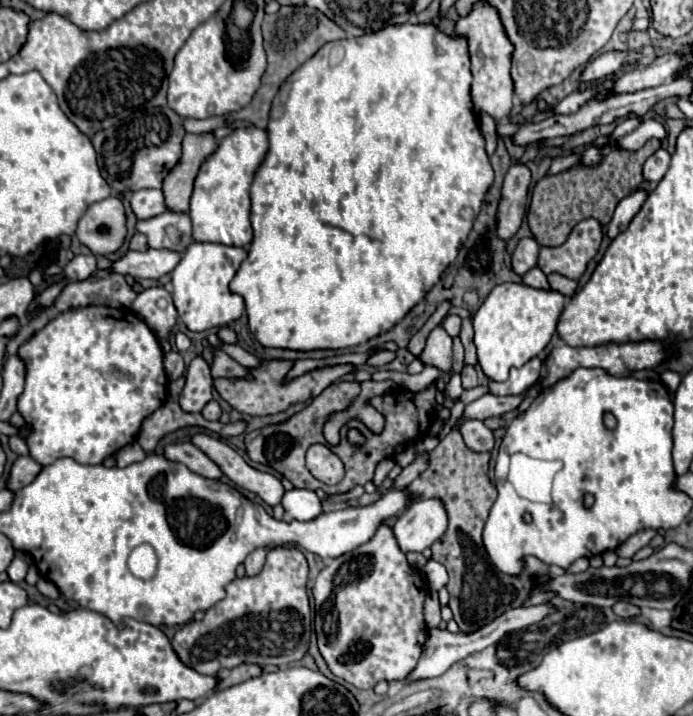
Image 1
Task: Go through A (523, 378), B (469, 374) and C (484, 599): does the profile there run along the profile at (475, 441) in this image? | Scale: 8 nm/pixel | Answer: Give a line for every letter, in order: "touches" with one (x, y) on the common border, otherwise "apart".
A: apart
B: apart
C: touches (469, 447)

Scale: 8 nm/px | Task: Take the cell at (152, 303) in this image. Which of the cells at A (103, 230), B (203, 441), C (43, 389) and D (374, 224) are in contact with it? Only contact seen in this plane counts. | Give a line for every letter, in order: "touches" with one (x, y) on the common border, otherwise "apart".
A: apart
B: apart
C: touches (144, 322)
D: touches (174, 306)

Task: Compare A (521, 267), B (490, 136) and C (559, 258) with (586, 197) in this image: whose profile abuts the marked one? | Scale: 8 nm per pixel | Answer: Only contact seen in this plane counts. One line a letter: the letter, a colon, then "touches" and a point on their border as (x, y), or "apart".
A: touches (536, 242)
B: apart
C: touches (573, 228)

